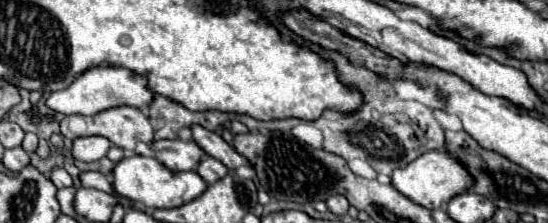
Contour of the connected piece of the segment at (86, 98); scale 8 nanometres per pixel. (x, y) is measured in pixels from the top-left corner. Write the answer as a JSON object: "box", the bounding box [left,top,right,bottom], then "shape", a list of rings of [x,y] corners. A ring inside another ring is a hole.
{"box":[45,68,153,116],"shape":[[[91,68],[83,72],[69,88],[51,92],[45,98],[45,104],[61,114],[83,114],[93,116],[97,112],[103,112],[113,106],[135,106],[135,108],[147,108],[151,104],[153,92],[147,90],[147,82],[139,78],[139,74],[131,74],[127,68]]]}

